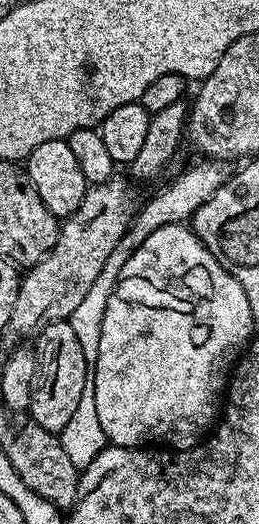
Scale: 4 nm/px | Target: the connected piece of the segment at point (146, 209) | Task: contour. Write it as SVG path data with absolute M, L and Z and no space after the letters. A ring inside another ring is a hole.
M201 160L200 164L192 166L182 175L178 176L172 183L160 190L143 208L137 210L133 222L125 231L124 237L116 243L112 249L111 256L104 261L104 266L100 269L99 276L96 277L95 284L88 289L87 296L76 305L76 309L67 319L76 337L79 338L80 349L84 352L85 359L85 381L83 396L80 403L76 405L76 410L72 413L72 419L68 421L64 429L58 433L61 445L64 447L68 459L78 468L83 468L91 464L92 461L108 445L108 440L104 429L100 426L100 419L96 410L96 391L95 391L95 365L99 359L100 349L100 330L103 325L104 310L108 305L108 298L115 291L118 283L120 270L127 264L129 257L142 247L144 241L163 228L164 225L187 222L193 218L196 209L200 207L209 197L219 188L220 184L226 180L226 172L219 162L213 160Z

